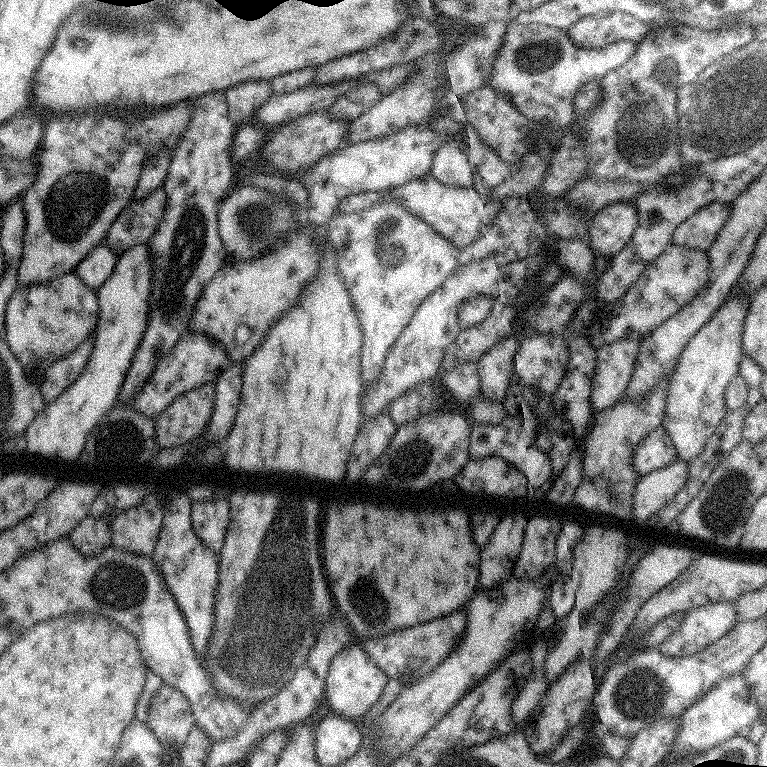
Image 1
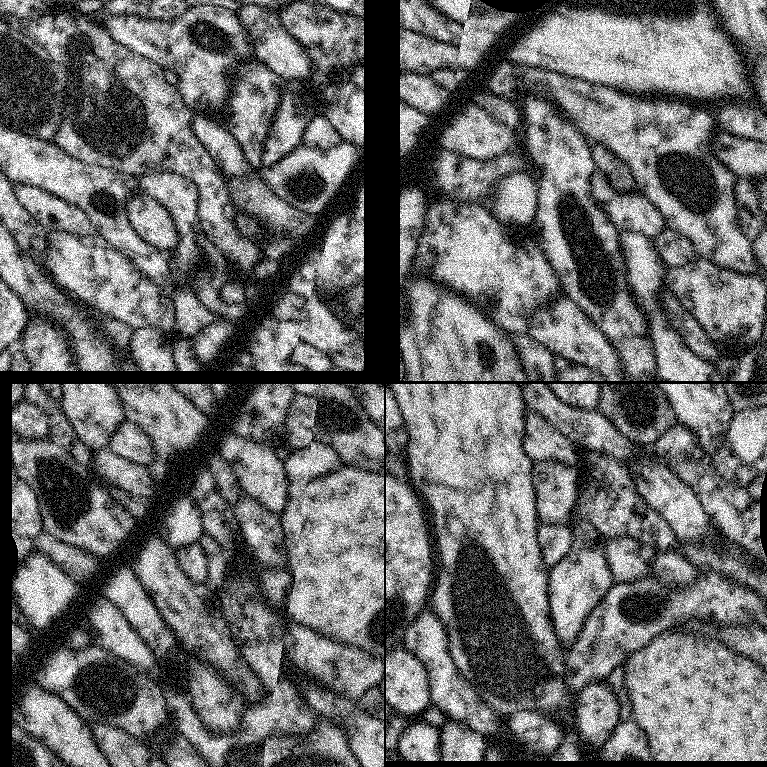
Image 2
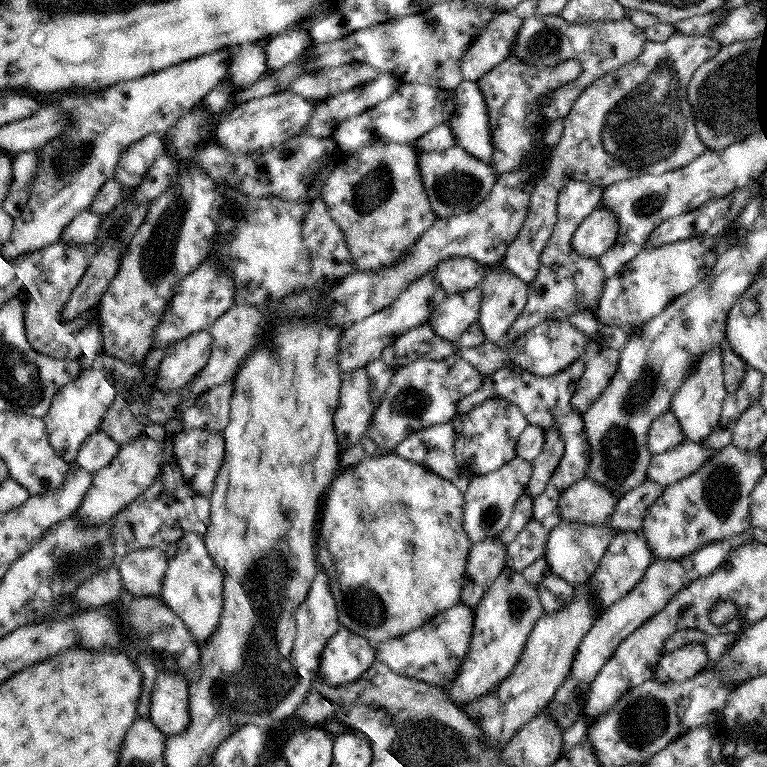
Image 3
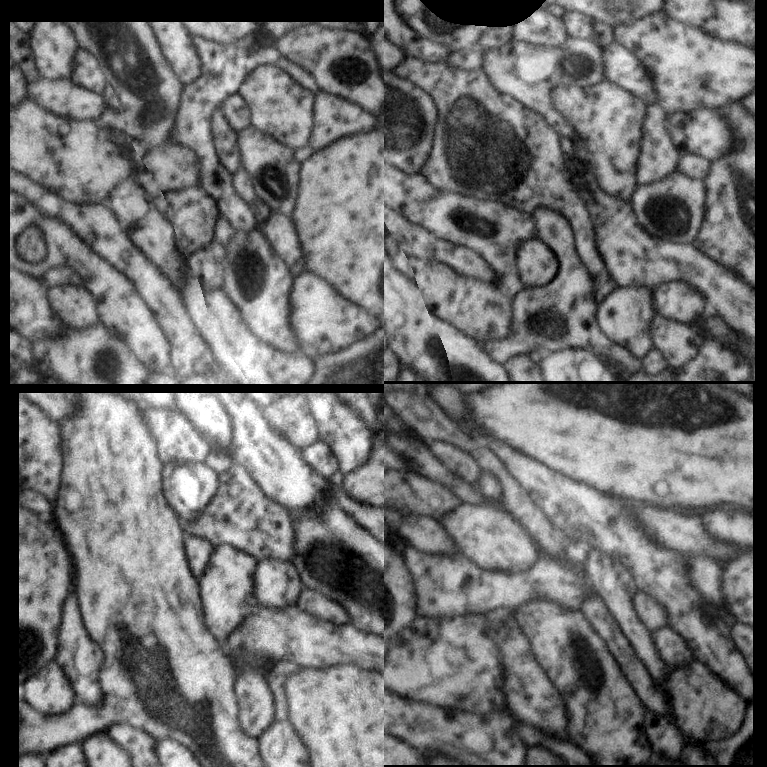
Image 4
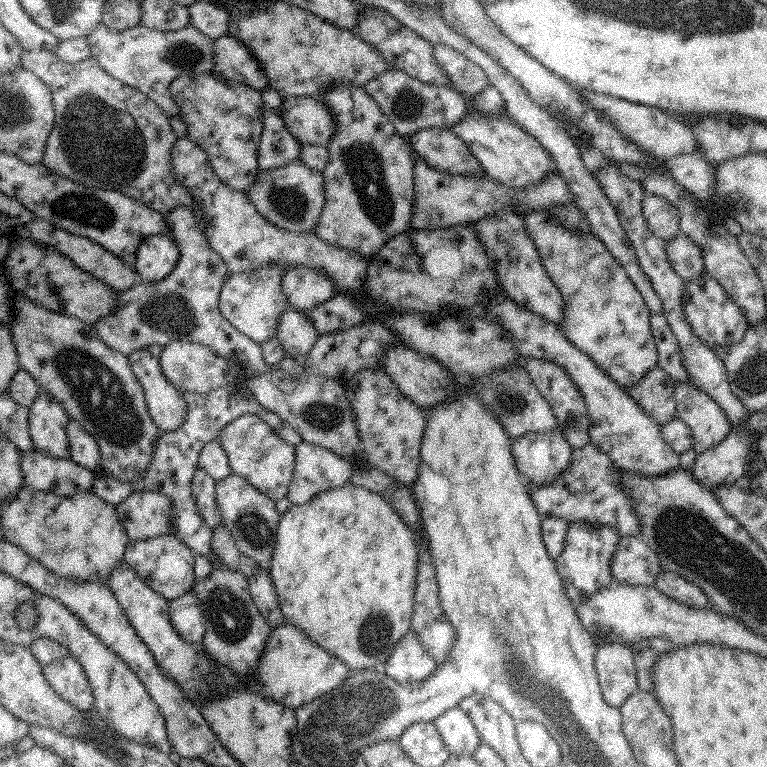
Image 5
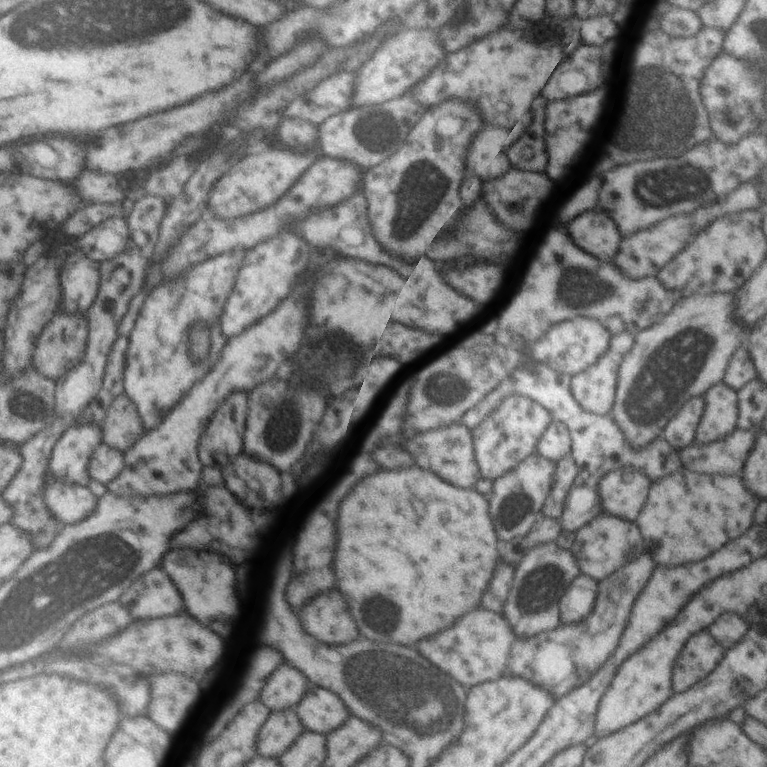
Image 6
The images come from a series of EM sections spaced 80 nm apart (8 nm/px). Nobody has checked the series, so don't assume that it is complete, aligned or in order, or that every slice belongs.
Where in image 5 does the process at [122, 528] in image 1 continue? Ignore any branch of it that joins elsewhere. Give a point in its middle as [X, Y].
[633, 564]

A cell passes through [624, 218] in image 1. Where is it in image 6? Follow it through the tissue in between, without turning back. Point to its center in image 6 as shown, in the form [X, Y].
[595, 234]

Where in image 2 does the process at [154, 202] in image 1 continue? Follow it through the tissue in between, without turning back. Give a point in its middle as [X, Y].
[629, 213]

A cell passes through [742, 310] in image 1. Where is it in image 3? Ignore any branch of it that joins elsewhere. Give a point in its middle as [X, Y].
[698, 403]

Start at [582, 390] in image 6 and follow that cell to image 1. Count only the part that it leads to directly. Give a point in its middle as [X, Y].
[616, 364]

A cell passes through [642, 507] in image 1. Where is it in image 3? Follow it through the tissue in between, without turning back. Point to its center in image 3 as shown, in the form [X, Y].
[687, 458]

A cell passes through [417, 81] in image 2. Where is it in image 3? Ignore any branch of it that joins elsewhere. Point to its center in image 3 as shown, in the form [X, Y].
[329, 114]

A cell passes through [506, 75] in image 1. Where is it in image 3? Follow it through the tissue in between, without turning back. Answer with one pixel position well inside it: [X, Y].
[602, 46]

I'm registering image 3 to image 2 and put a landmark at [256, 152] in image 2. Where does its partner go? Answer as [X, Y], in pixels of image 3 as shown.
[499, 156]

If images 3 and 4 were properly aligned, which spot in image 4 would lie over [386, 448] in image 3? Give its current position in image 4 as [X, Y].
[383, 115]

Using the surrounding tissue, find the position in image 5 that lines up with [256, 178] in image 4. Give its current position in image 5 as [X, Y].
[240, 526]

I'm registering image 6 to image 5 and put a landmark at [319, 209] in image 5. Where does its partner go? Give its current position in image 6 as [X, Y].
[480, 214]

